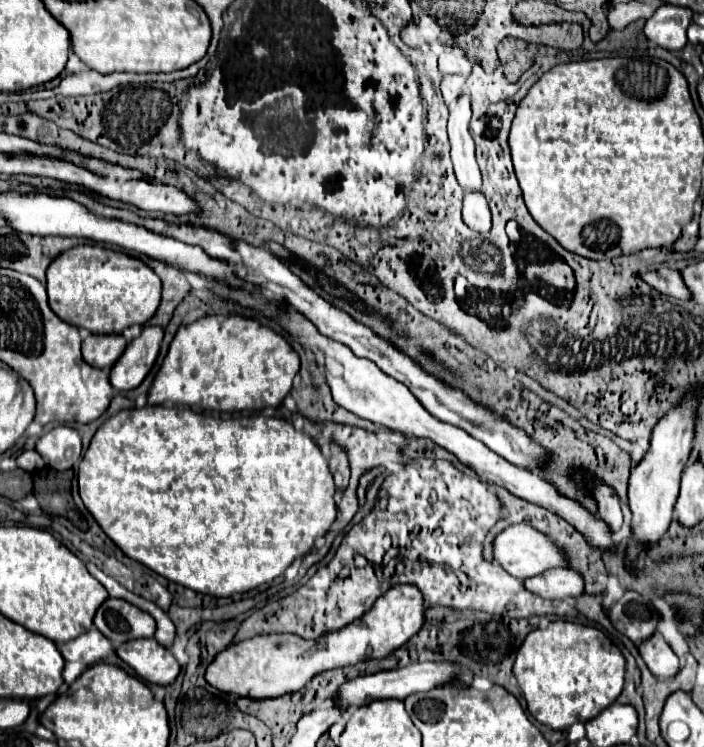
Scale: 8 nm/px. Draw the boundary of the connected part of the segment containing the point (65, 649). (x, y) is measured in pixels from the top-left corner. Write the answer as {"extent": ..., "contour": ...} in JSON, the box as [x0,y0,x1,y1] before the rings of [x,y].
{"extent":[60,628,114,666],"contour":[[[90,628],[82,636],[66,642],[60,648],[60,654],[64,656],[64,660],[82,662],[86,666],[92,666],[92,664],[108,658],[110,654],[114,654],[114,646],[96,628]]]}

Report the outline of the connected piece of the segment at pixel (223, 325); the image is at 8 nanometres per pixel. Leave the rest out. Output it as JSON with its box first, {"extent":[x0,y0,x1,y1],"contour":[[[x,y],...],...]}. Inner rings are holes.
{"extent":[148,313,300,412],"contour":[[[242,313],[228,314],[208,314],[188,326],[182,326],[174,338],[174,342],[170,344],[170,350],[164,358],[164,364],[160,368],[160,372],[156,374],[156,380],[150,388],[150,396],[148,396],[148,404],[164,404],[164,402],[178,402],[178,404],[186,404],[186,406],[202,406],[202,408],[210,408],[210,410],[218,410],[218,412],[236,412],[236,410],[262,410],[262,408],[278,408],[282,404],[282,400],[286,398],[286,394],[292,390],[292,380],[300,370],[300,358],[294,352],[294,348],[272,328],[264,326],[256,317],[244,315]]]}

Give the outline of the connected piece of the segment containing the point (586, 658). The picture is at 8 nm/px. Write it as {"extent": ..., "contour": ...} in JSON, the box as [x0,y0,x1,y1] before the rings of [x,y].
{"extent":[514,620,626,730],"contour":[[[554,620],[546,628],[532,630],[518,648],[514,662],[514,676],[526,698],[528,712],[544,726],[550,726],[552,730],[566,730],[580,720],[588,722],[596,718],[612,702],[616,702],[616,698],[622,692],[624,670],[626,670],[626,660],[622,652],[604,632],[592,626],[574,624],[566,620]]]}

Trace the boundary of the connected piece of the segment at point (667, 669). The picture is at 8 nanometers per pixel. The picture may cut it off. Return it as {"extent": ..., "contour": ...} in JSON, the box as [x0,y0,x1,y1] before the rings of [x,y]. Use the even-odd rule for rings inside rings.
{"extent":[638,632,678,678],"contour":[[[654,632],[648,640],[642,640],[638,646],[638,652],[650,672],[658,678],[668,678],[678,674],[678,656],[672,650],[670,644],[664,640],[660,632]]]}

